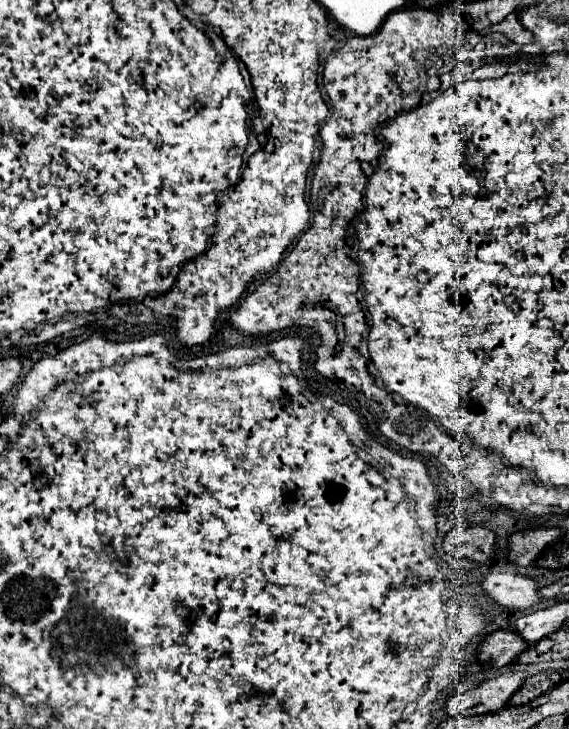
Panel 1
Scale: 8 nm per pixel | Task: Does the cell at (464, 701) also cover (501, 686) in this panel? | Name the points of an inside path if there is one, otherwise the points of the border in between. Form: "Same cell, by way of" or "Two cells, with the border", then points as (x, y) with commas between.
Same cell, by way of (484, 691)

